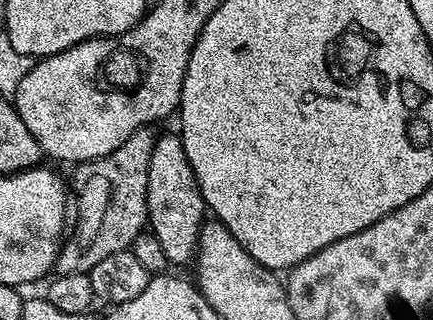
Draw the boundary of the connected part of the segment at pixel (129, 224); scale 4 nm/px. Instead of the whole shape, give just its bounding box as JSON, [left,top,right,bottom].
[54,127,158,274]

